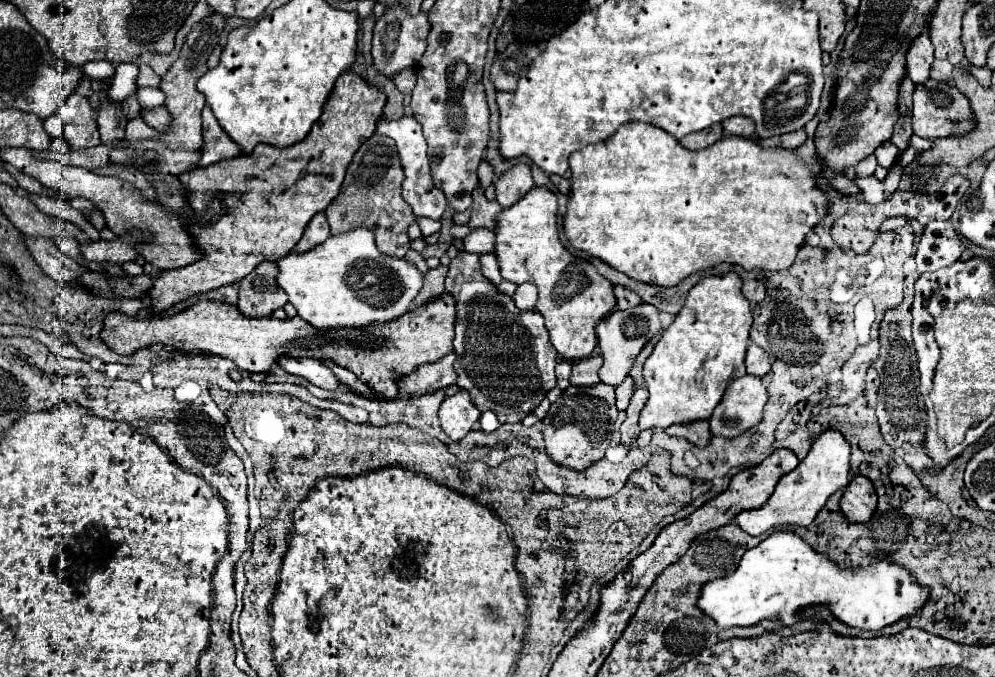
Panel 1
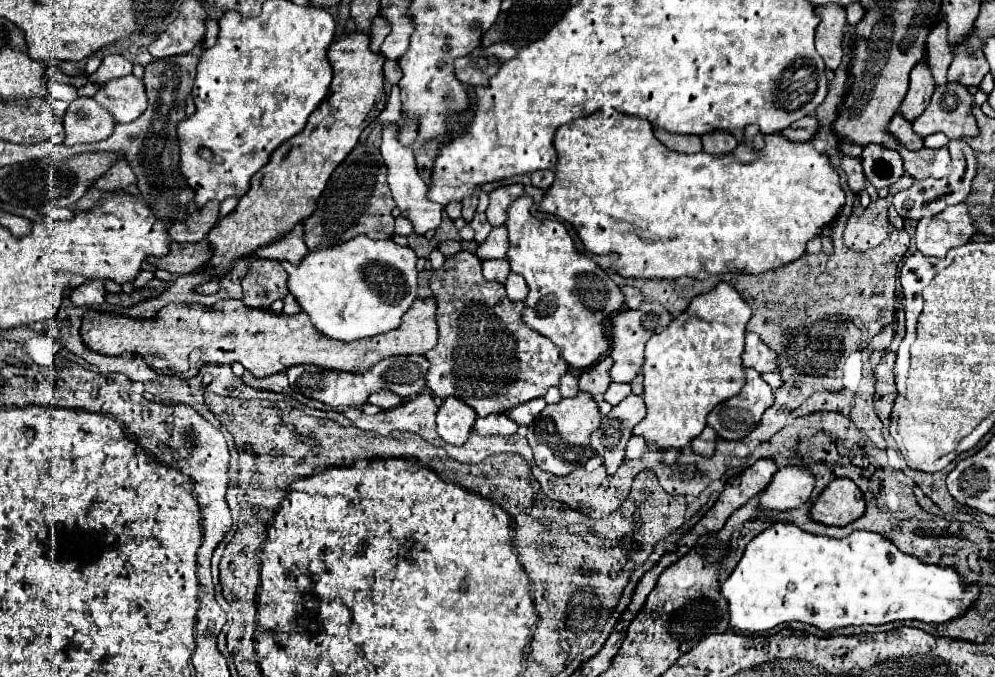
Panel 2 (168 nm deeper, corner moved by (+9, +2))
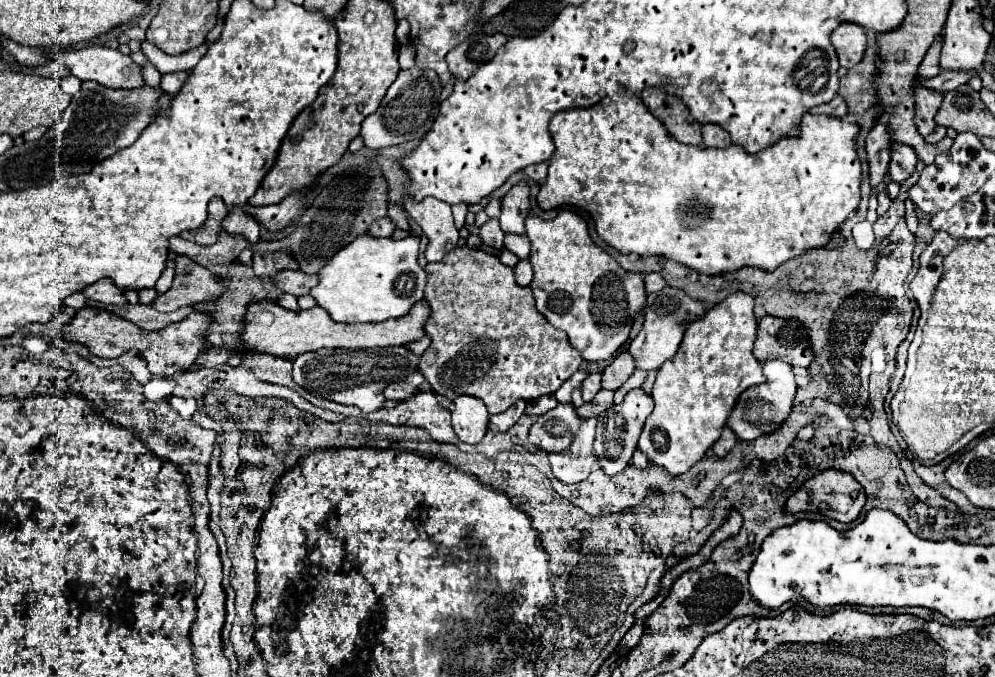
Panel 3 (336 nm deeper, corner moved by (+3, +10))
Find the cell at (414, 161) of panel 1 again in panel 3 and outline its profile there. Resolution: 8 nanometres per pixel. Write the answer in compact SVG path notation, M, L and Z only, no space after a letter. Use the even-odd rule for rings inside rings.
M404 195L404 207L410 217L422 227L424 235L428 237L426 259L428 261L442 261L444 255L456 247L458 243L458 229L452 221L452 209L444 201L438 199L422 199L420 203L412 201L412 197Z

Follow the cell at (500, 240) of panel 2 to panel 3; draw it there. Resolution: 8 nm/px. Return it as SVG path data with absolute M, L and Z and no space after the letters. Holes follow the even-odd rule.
M508 233L506 239L504 239L504 249L512 251L520 259L528 259L528 255L530 255L530 239L526 235Z

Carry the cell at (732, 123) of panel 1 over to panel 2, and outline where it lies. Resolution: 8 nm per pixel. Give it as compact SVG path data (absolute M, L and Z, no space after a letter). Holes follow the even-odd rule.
M712 131L712 133L702 135L702 145L706 153L718 155L718 153L730 153L738 145L738 141L728 131Z

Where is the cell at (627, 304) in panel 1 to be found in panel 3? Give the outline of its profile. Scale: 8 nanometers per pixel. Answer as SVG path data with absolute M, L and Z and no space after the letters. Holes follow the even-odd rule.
M648 273L646 275L646 291L648 293L660 291L660 289L664 289L664 285L666 285L666 281L664 281L664 277L660 273Z

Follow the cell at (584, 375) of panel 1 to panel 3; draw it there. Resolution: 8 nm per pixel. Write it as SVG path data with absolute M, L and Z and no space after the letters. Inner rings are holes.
M622 351L604 371L604 379L602 379L602 387L604 389L610 389L610 391L616 391L618 387L622 387L628 377L636 371L636 365L634 365L634 359L630 357L628 351Z

